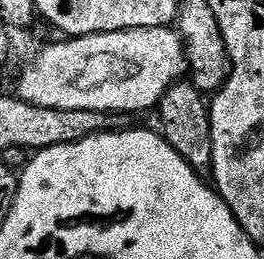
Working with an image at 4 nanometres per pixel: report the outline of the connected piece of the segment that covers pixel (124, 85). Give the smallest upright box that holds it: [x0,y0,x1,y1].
[17,26,188,116]

